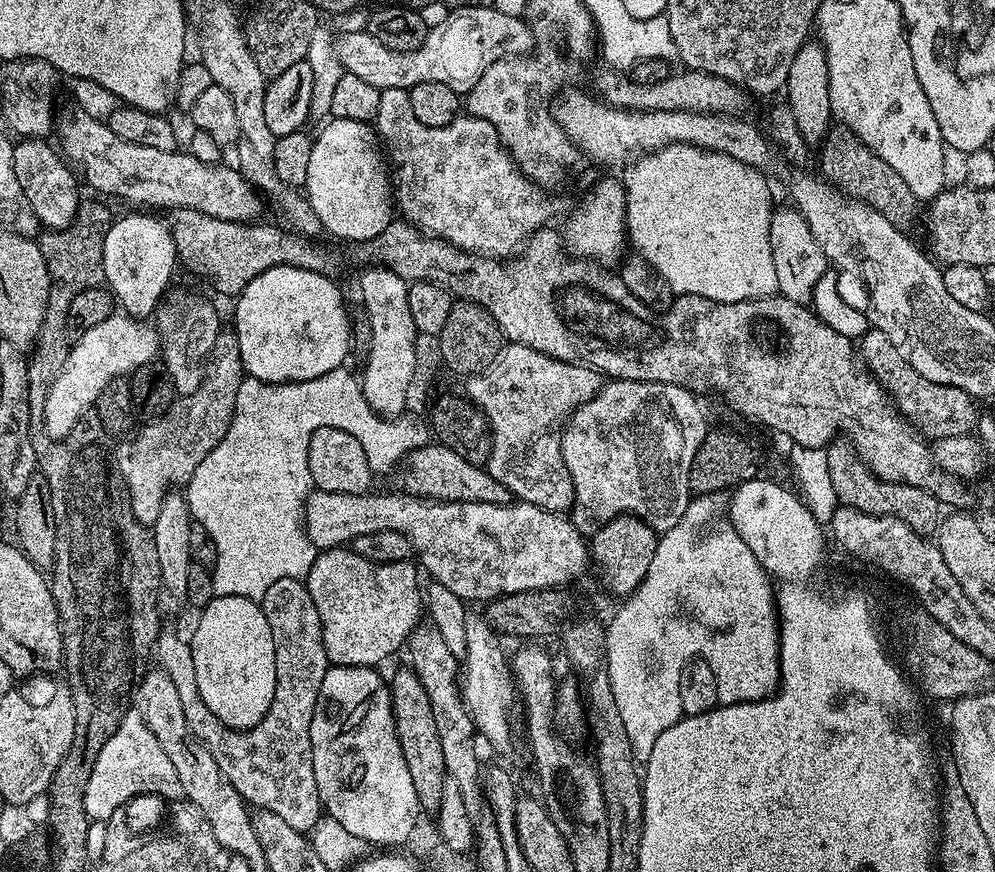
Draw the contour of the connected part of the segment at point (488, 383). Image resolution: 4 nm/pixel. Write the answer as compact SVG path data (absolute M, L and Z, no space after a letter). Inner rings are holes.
M508 342L501 347L496 356L496 363L479 376L467 377L466 384L467 399L477 408L481 408L489 426L492 427L492 453L486 465L488 473L498 478L502 486L511 490L517 501L533 504L547 512L567 513L576 499L574 482L570 478L570 470L566 468L560 449L560 431L572 413L600 393L601 373L586 364L555 360L530 346Z

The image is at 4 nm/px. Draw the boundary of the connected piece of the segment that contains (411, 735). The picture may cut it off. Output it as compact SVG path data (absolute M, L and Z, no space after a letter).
M405 666L390 676L392 689L392 709L396 715L396 733L406 758L406 770L414 781L414 792L418 796L420 809L425 813L437 813L443 800L446 761L442 752L442 739L438 734L438 723L434 720L433 707L429 695L419 681L418 674L411 666Z

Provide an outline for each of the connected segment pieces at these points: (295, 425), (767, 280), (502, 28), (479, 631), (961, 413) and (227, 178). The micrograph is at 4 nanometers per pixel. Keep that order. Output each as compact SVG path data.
M341 366L330 370L330 374L322 374L322 378L297 384L264 384L251 378L245 378L240 383L236 413L222 442L218 442L218 446L202 458L202 466L194 470L186 485L193 521L208 531L218 550L218 562L211 569L217 596L241 596L260 602L266 590L270 590L270 586L281 578L304 580L310 574L318 550L304 528L304 504L314 488L308 455L310 438L316 427L337 428L346 430L346 434L354 434L354 438L364 444L373 474L392 472L396 467L399 469L412 453L433 443L434 433L425 417L423 420L415 416L412 410L395 418L380 416L372 409L370 402L366 402L364 385L357 373L355 376L346 369Z
M671 144L659 148L640 157L627 169L628 177L623 177L624 193L626 194L626 236L636 246L635 251L666 278L673 293L681 296L701 296L723 304L741 304L747 300L763 300L766 296L775 296L778 292L778 274L774 274L774 254L770 250L770 226L772 225L773 209L768 208L768 184L763 180L761 169L751 168L721 152L711 152L689 144Z
M477 6L474 8L457 8L447 13L445 20L433 23L429 27L426 38L416 48L410 50L394 50L380 40L379 35L367 30L361 32L348 32L344 37L335 41L338 58L344 63L344 71L363 78L375 88L413 88L418 82L443 82L450 86L450 90L466 94L494 66L499 60L508 58L524 58L535 49L536 38L527 23L520 16L507 16L496 9L495 6Z
M469 615L464 621L466 630L464 655L462 657L462 693L464 704L468 708L469 715L475 724L475 730L481 737L484 736L496 748L504 748L508 744L508 739L512 736L512 724L508 721L508 711L512 708L512 692L514 696L514 684L510 677L510 660L504 656L504 648L501 637L492 631L492 627L483 615Z
M869 330L862 337L862 360L876 381L886 389L893 404L900 409L901 416L911 422L913 429L919 430L925 437L933 441L944 436L967 436L977 427L977 401L968 393L954 386L946 386L938 382L930 382L930 378L922 378L906 358L886 338L886 334Z
M79 110L66 113L61 120L59 117L58 132L59 128L59 151L79 173L83 183L88 183L96 191L93 193L117 196L120 200L129 200L132 206L147 206L152 210L189 208L214 218L241 222L252 222L259 217L256 215L260 212L262 197L240 173L239 167L224 168L223 163L207 164L188 150L154 150L154 146L126 142L110 130L107 122L90 118Z

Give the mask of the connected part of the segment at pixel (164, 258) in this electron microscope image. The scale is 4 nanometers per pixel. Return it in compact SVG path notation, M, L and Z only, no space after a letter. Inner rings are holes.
M132 210L129 216L113 219L110 230L106 234L104 247L104 278L113 297L118 301L125 313L137 318L148 318L148 315L157 311L164 291L172 280L172 271L178 268L176 243L172 237L172 229L167 223L159 220L159 215L149 214L144 210Z

